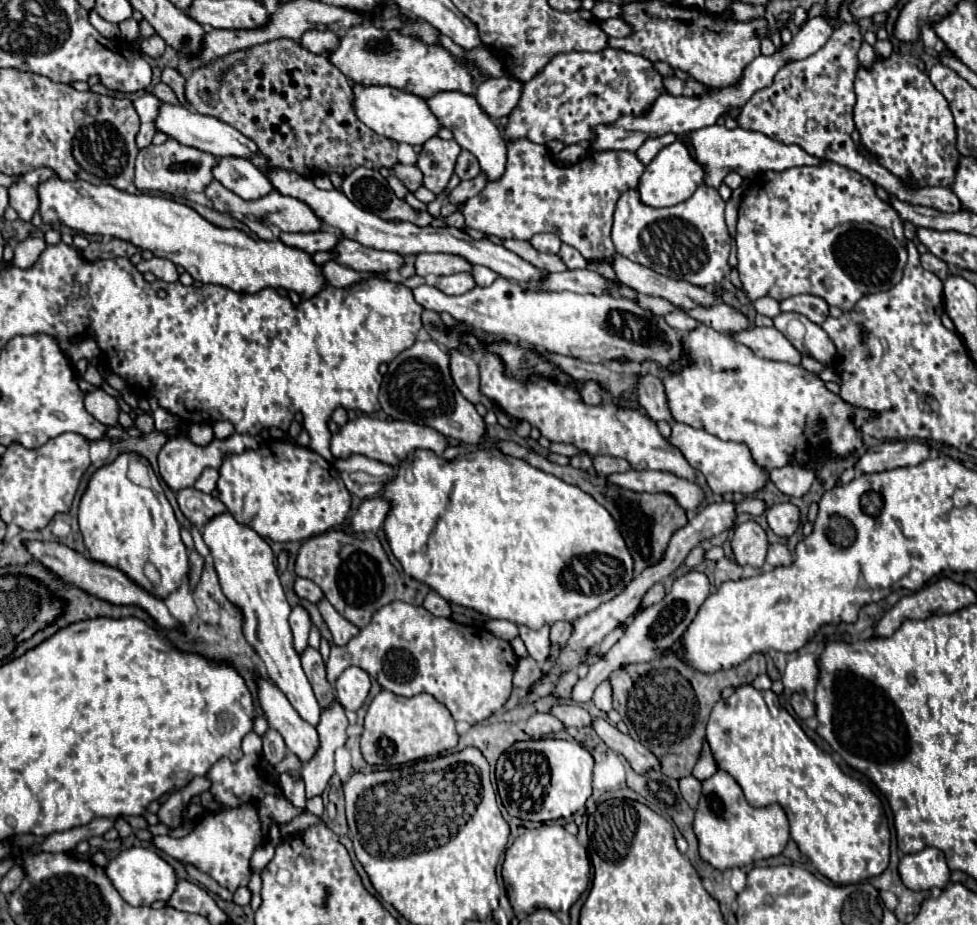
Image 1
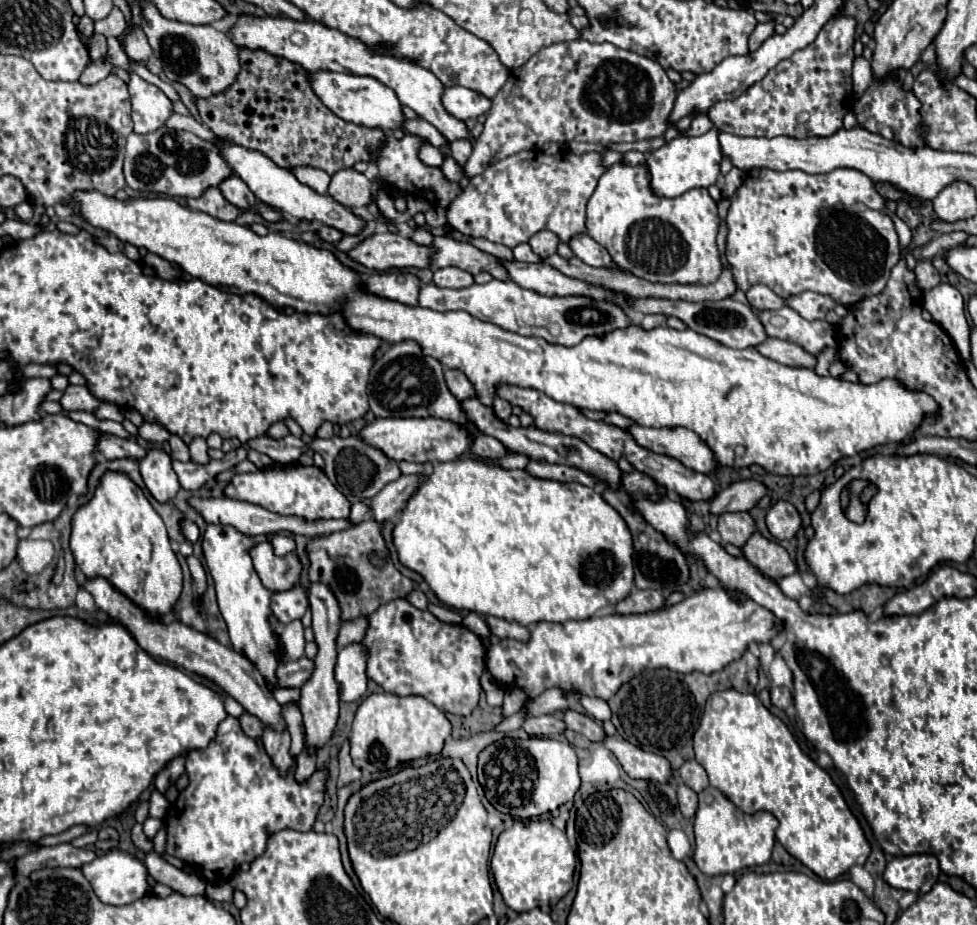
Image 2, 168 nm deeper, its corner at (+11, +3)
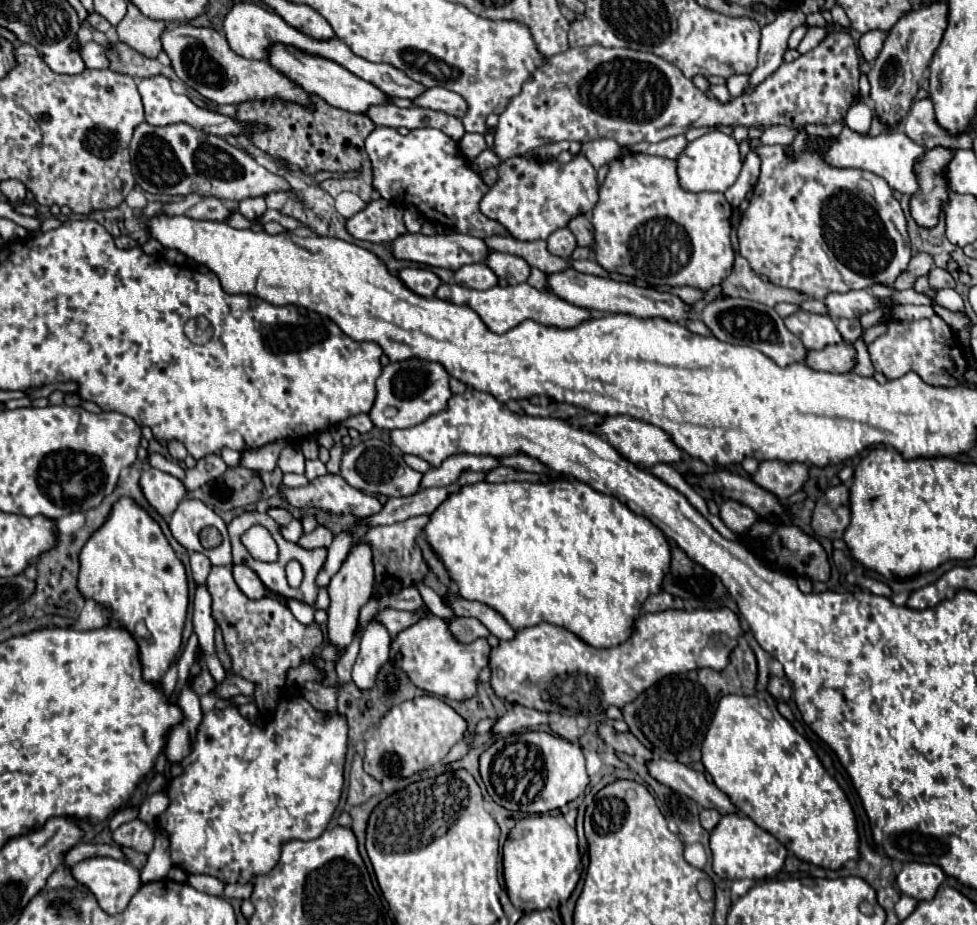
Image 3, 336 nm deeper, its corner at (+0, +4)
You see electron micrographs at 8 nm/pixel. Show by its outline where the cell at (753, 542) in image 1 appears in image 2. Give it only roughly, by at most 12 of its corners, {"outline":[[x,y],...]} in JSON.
{"outline":[[748,512],[722,514],[718,532],[722,544],[742,548],[754,534]]}

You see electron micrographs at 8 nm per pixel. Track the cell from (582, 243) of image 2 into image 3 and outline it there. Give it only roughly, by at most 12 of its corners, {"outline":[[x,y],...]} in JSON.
{"outline":[[575,215],[567,227],[581,247],[589,247],[589,217]]}

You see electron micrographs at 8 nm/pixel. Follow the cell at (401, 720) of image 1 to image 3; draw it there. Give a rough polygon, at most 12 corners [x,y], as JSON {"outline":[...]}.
{"outline":[[443,699],[395,705],[365,743],[365,771],[409,779],[467,723]]}

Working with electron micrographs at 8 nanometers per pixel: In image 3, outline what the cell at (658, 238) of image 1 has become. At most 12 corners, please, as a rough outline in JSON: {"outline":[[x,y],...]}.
{"outline":[[625,153],[591,211],[609,273],[707,291],[733,269],[723,193]]}

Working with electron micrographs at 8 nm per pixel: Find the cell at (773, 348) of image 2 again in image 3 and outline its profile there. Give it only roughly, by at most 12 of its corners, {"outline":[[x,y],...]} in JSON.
{"outline":[[849,343],[809,351],[815,371],[849,373],[857,351]]}

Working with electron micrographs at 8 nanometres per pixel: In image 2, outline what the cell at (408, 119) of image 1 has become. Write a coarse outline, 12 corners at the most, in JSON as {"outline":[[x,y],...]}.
{"outline":[[314,72],[316,96],[342,120],[402,130],[392,88],[370,76]]}

